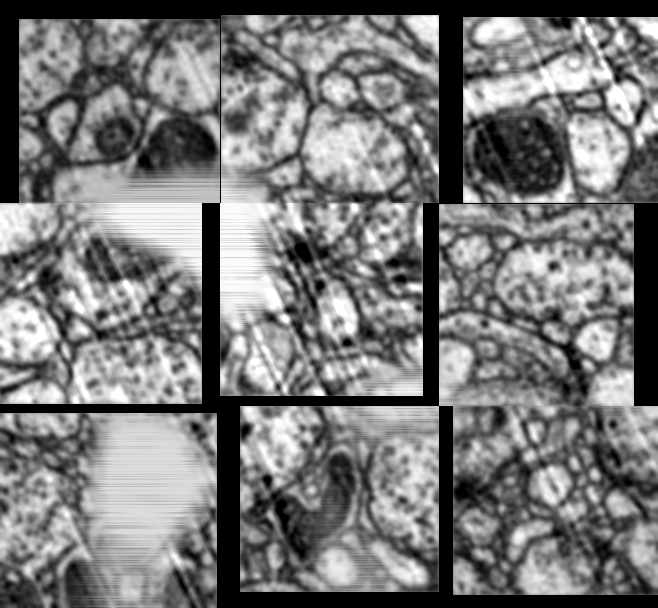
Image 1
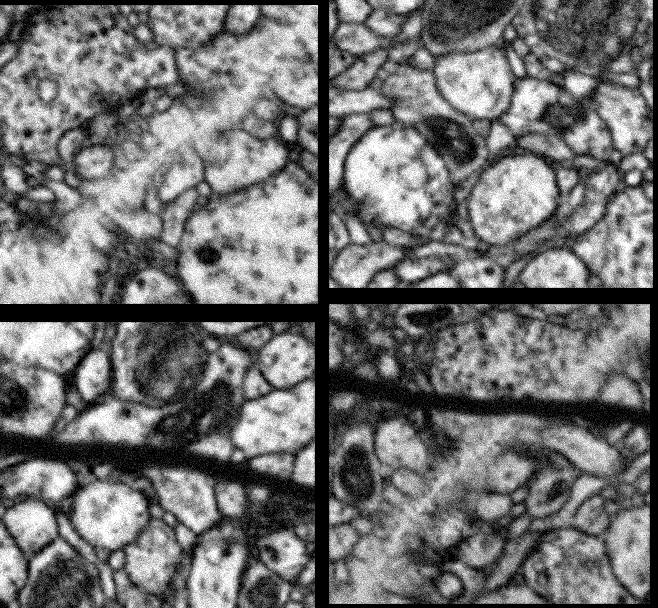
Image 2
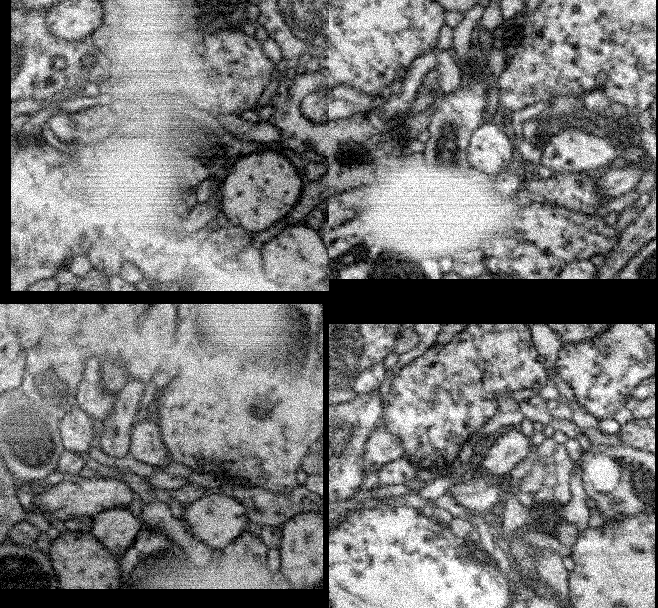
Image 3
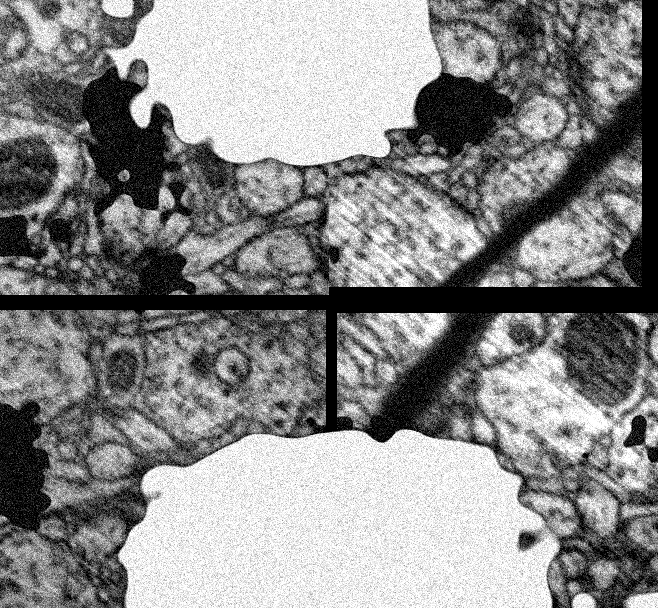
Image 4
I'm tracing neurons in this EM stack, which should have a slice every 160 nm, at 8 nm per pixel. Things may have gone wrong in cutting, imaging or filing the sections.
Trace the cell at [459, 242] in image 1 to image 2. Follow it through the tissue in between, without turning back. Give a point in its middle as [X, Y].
[338, 542]

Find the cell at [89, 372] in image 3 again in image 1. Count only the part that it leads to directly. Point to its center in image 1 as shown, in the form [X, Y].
[189, 600]

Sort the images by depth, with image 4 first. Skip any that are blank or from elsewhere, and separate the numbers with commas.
4, 1, 3, 2

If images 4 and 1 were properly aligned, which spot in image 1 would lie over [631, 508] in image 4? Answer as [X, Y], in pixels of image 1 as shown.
[375, 288]

